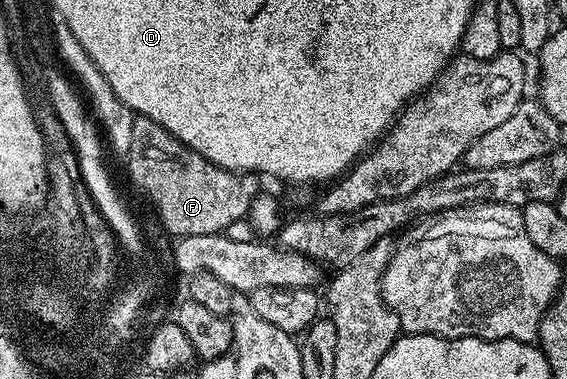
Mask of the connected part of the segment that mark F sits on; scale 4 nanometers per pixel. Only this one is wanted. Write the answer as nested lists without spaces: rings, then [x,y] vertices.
[[[146,117],[133,118],[127,160],[130,179],[149,196],[162,227],[173,239],[224,234],[236,221],[244,222],[248,218],[251,203],[259,193],[253,182],[256,180],[242,179],[230,169],[211,163]]]

